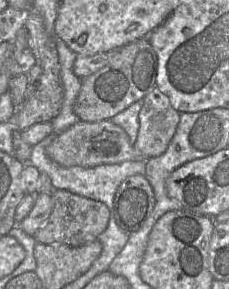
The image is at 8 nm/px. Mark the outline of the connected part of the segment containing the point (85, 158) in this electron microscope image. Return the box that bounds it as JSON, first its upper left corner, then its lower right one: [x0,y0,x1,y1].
[46,120,142,168]

